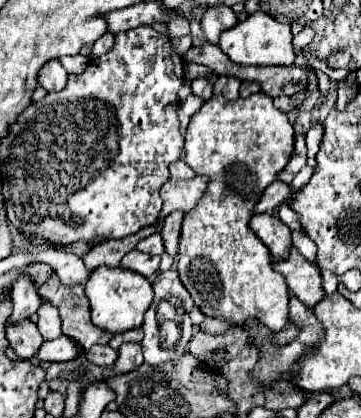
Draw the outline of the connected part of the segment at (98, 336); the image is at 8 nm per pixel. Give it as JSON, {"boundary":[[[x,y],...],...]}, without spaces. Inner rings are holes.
{"boundary":[[[52,275],[40,289],[62,317],[62,331],[66,337],[74,339],[82,349],[90,349],[96,343],[106,345],[112,333],[98,329],[90,321],[90,303],[84,293],[84,285],[62,285],[58,275]]]}

